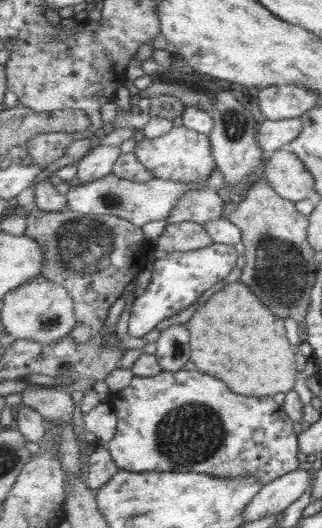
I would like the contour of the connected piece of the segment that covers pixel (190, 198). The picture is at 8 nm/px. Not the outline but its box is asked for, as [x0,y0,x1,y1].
[167,188,224,225]

